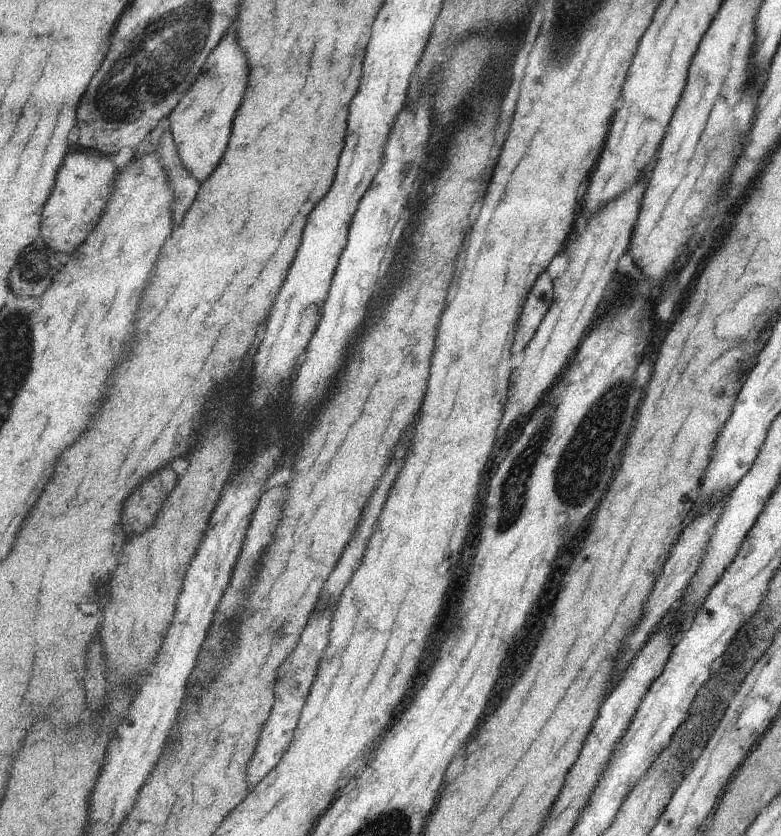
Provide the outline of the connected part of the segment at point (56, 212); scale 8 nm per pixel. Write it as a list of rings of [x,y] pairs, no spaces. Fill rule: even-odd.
[[[69,152],[61,172],[57,174],[57,192],[53,192],[53,200],[49,200],[45,206],[45,224],[41,228],[41,236],[47,247],[55,252],[71,254],[87,240],[89,232],[97,226],[101,212],[105,210],[115,174],[115,164],[103,154]]]

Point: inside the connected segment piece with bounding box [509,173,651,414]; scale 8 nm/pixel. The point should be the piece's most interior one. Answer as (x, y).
(593, 255)

